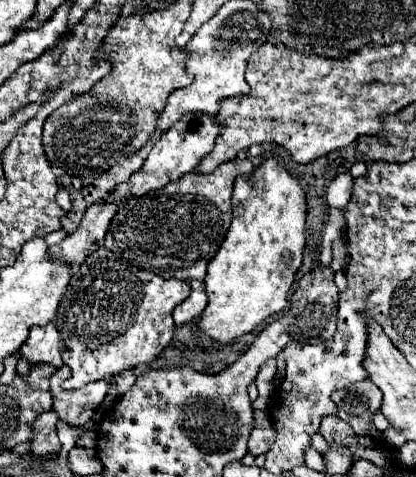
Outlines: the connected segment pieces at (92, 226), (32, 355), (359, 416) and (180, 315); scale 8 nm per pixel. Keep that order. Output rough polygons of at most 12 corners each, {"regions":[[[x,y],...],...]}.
{"regions":[[[118,203],[88,207],[78,229],[48,249],[80,265],[104,245]],[[56,325],[32,327],[20,355],[60,369],[64,339]],[[370,379],[336,391],[338,417],[356,435],[374,429],[370,419],[382,395]],[[192,279],[192,295],[176,307],[176,325],[194,321],[206,309],[204,283]]]}

